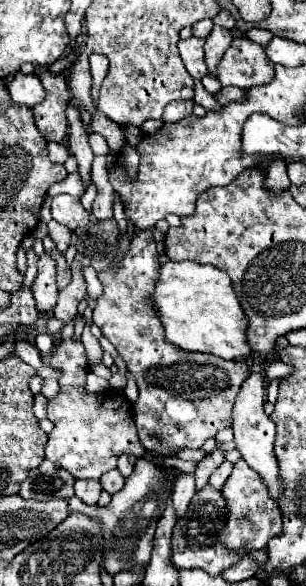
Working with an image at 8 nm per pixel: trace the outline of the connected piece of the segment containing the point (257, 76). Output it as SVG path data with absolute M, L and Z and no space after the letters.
M235 37L217 65L217 79L223 87L235 85L247 91L273 79L273 63L261 45L247 37Z

